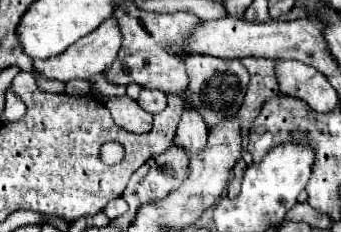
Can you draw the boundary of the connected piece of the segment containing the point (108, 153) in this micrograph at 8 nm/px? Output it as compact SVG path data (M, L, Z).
M107 142L101 147L100 158L108 165L120 163L124 159L124 147L117 142Z

